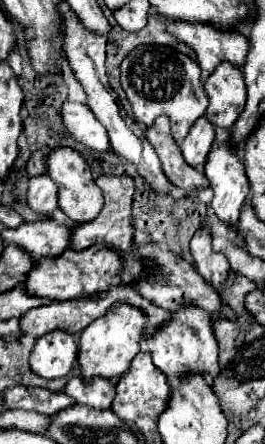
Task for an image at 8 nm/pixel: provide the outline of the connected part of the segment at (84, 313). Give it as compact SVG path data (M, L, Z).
M110 286L106 292L96 292L94 296L84 296L84 298L78 298L78 300L52 300L50 304L44 304L44 306L38 306L38 308L32 308L30 312L26 312L26 316L20 316L22 320L22 332L26 336L32 336L32 338L40 338L42 334L46 332L52 332L56 328L64 328L68 332L82 332L92 320L100 318L106 314L106 310L114 304L114 302L128 302L132 306L138 306L142 308L146 314L148 314L148 324L144 328L144 336L150 336L154 334L154 330L166 322L166 318L170 316L170 312L154 306L152 302L148 302L146 298L138 296L132 288L120 288L120 286Z

